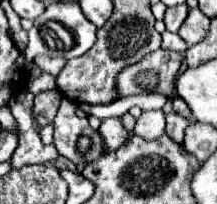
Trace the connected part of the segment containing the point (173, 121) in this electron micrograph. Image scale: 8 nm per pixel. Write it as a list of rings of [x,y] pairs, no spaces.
[[[169,113],[169,115],[167,115],[167,127],[165,127],[165,131],[167,131],[167,135],[169,135],[173,141],[177,141],[177,143],[181,145],[187,125],[189,125],[189,121],[187,121],[185,117],[181,117],[179,113]]]

